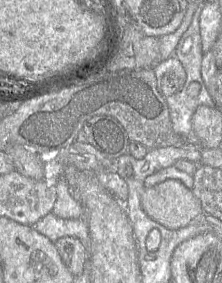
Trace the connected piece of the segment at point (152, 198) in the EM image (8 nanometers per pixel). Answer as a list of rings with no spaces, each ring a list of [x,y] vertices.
[[[174,179],[145,187],[141,207],[148,217],[170,230],[185,227],[204,213],[200,200],[193,192]]]

